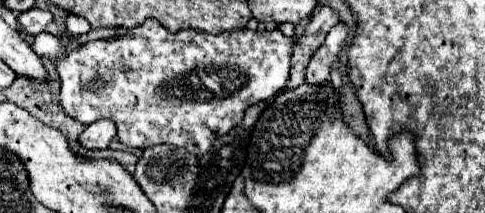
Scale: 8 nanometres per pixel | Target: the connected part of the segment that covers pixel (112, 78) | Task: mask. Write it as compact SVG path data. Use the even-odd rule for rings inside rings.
M147 19L141 27L135 27L127 31L121 39L103 39L103 41L91 41L83 47L77 47L71 53L65 53L59 39L51 33L39 33L35 35L35 43L31 45L37 55L49 55L57 63L57 73L61 77L61 107L63 111L83 123L95 123L99 119L111 119L117 125L117 137L119 141L129 149L147 149L159 143L169 143L175 147L183 147L197 157L205 155L211 147L211 143L225 135L231 127L241 123L243 113L249 105L261 103L269 97L273 97L287 81L289 81L289 67L291 67L291 47L295 45L295 39L285 37L281 31L251 31L247 27L227 31L221 35L207 35L197 31L179 31L169 33L159 21ZM197 67L237 67L247 75L247 83L241 91L235 95L229 95L225 99L215 101L195 101L195 99L175 99L169 95L169 89L175 79L181 79L189 75Z

